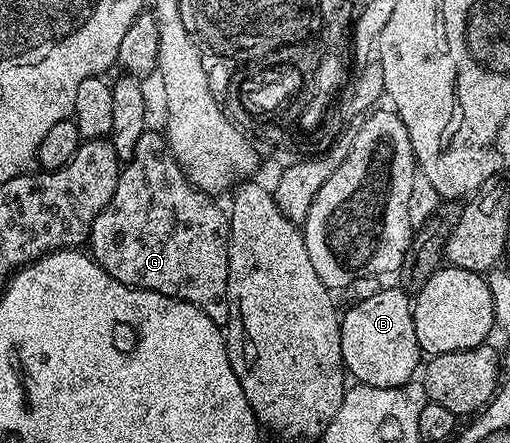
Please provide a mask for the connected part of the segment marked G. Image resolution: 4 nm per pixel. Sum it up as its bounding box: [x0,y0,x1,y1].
[89,128,231,328]

